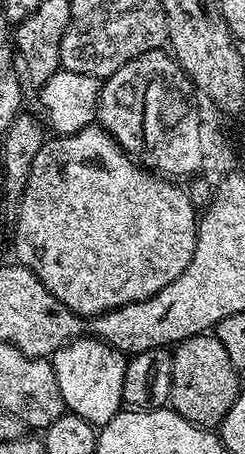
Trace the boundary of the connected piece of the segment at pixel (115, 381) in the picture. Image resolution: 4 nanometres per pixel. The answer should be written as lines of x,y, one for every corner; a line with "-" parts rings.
94,337
72,339
56,351
51,359
63,406
70,414
79,415
92,425
108,423
124,406
123,386
127,359
123,352

